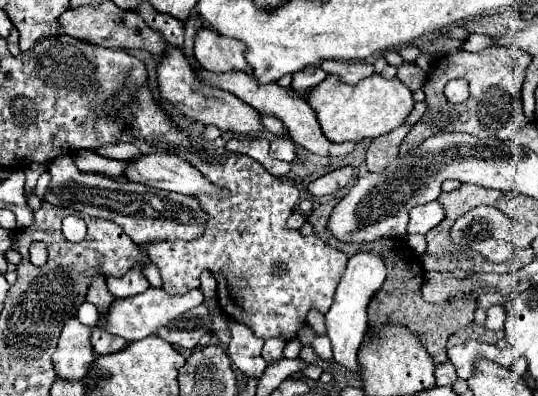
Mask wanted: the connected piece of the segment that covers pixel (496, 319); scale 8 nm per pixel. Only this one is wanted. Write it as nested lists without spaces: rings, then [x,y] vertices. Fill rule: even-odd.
[[[492,305],[486,309],[486,327],[488,329],[504,329],[504,323],[506,323],[506,313],[504,313],[504,307],[502,305]]]

